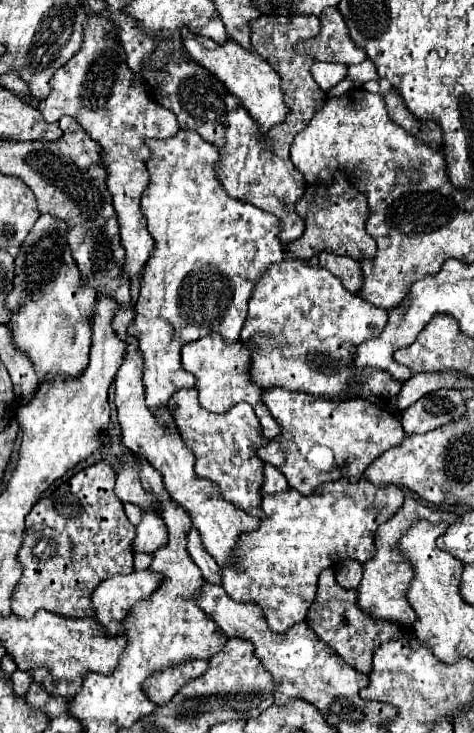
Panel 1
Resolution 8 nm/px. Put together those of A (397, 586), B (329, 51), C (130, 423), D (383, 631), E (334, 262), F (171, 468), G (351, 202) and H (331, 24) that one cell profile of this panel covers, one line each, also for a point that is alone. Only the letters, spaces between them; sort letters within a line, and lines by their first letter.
A
B H
C F
D
E
G

